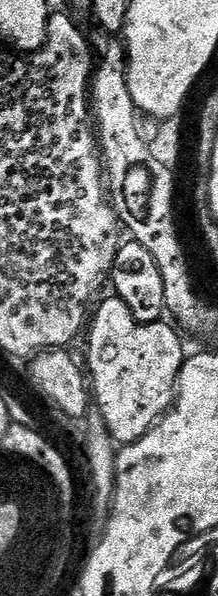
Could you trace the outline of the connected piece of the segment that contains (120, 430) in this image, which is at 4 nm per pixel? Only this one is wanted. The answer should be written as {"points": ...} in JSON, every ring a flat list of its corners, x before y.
{"points":[[107,295,108,298,99,306,95,307,92,312,92,319,88,324,88,334,90,330,90,349,87,350,86,356,90,359,90,368,88,364,88,380,92,385,92,396,96,401,96,411,102,416,103,422,106,423,107,430,110,431,111,438,118,446,125,446,127,444,134,444,140,438,144,438,144,434,148,434,150,429,170,411,178,390,178,375,182,369,182,362,184,359,184,351,182,352,182,340,178,337,180,334,177,327,169,328,166,322,159,322,156,324,141,324,139,320,134,318,132,310,128,310,128,306,124,306,124,302,116,295]]}

